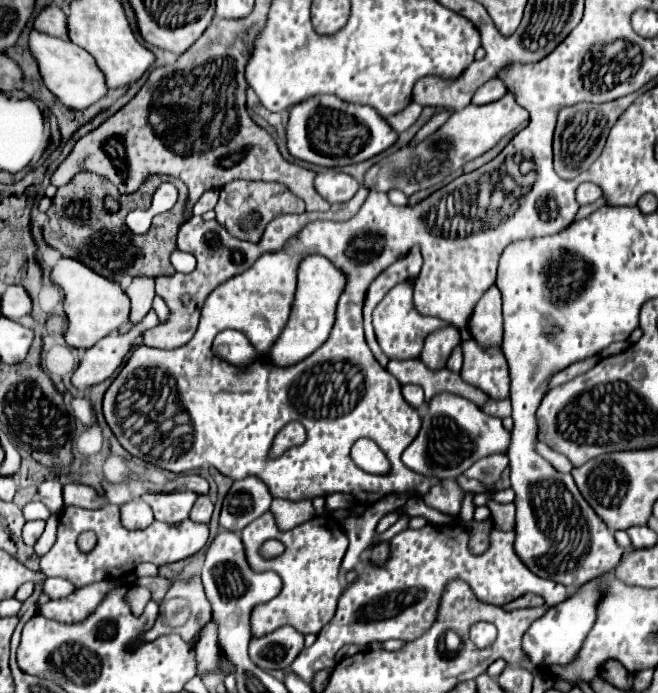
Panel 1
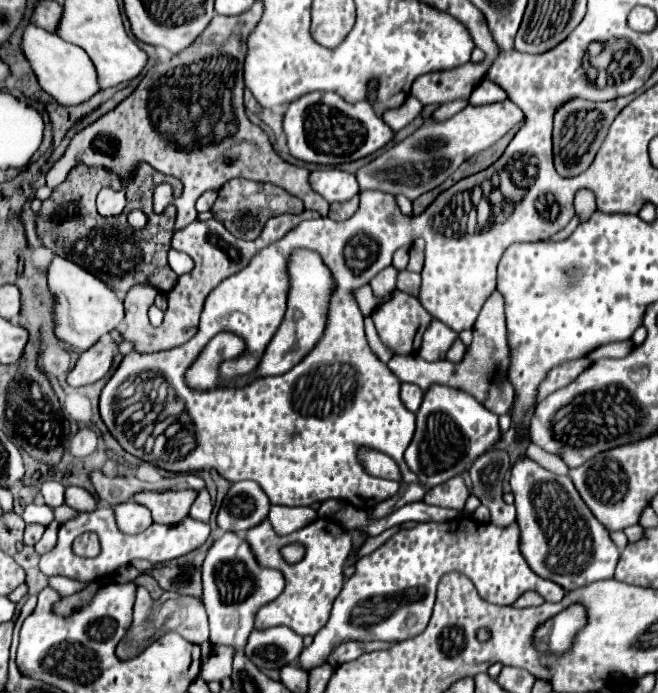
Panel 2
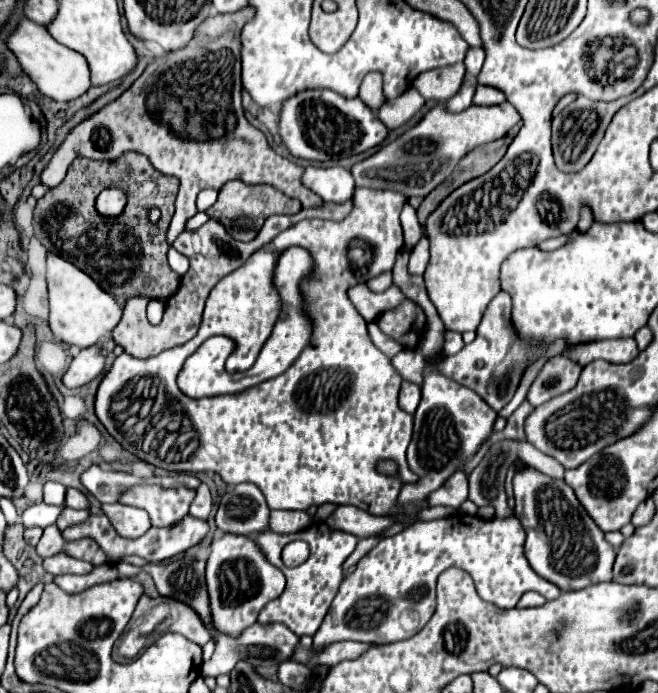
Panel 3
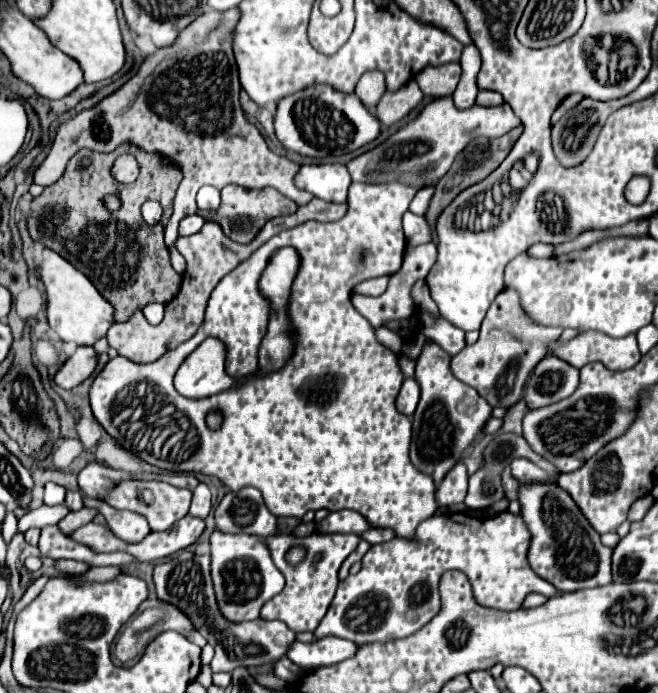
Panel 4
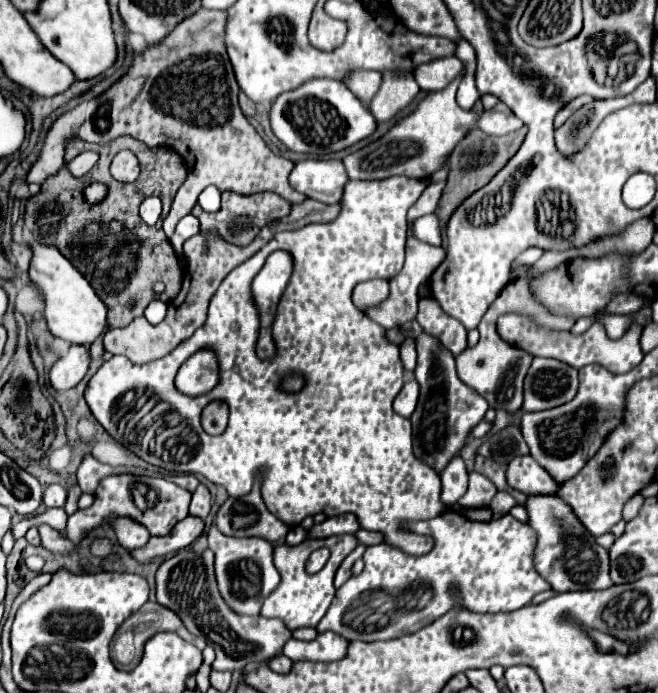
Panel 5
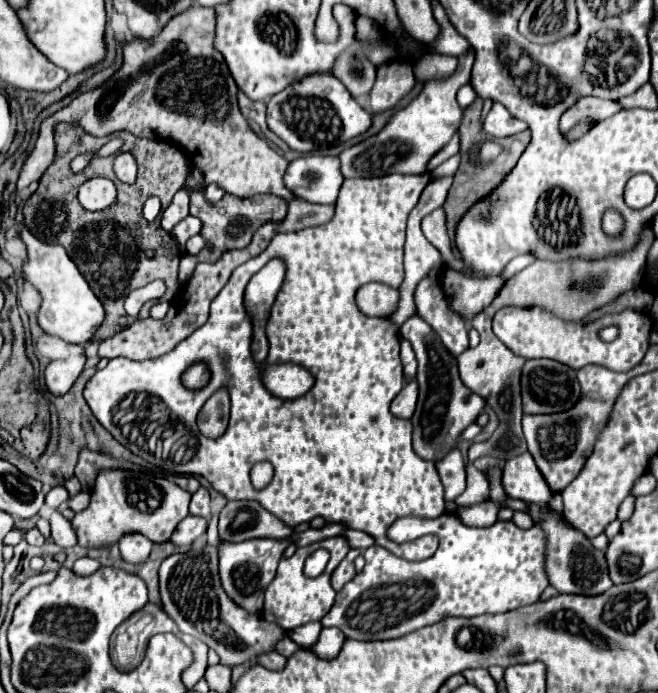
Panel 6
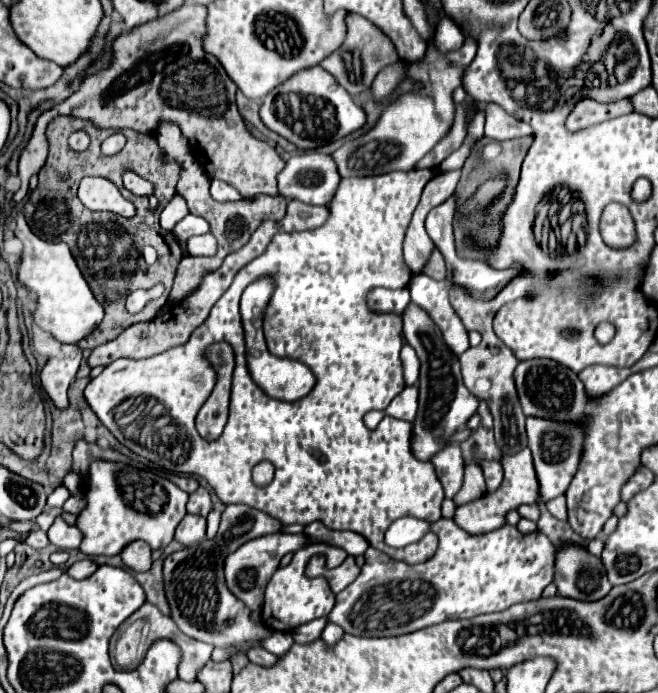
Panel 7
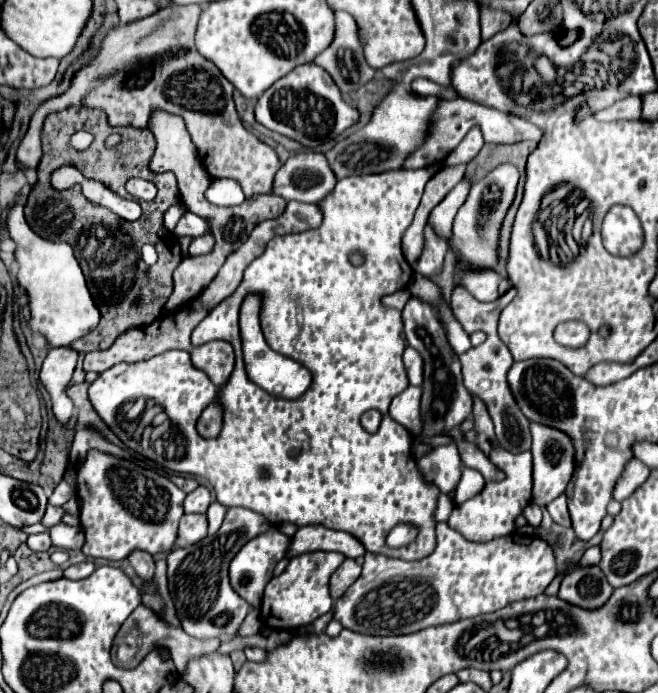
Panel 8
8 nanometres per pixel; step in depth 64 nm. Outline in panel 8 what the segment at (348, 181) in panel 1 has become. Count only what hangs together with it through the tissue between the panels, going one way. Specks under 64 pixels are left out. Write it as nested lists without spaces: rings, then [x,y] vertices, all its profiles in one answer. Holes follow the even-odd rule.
[[[300,152],[290,156],[276,172],[274,194],[288,200],[306,204],[318,204],[336,186],[336,174],[332,172],[324,154]]]

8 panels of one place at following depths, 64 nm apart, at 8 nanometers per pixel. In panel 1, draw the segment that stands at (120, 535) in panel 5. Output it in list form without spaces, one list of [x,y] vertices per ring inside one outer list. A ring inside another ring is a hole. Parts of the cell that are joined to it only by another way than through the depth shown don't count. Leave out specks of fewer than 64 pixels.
[[[134,500],[134,502],[124,504],[120,508],[120,512],[122,512],[122,524],[128,530],[142,530],[154,522],[152,508],[148,504],[144,504],[142,500]]]

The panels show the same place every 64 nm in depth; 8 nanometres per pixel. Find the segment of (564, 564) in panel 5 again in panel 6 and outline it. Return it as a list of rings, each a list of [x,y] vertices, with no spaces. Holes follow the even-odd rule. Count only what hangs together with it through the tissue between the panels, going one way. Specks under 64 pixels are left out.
[[[544,506],[540,510],[538,526],[544,532],[546,550],[544,550],[544,570],[550,580],[550,584],[560,594],[602,594],[612,586],[612,580],[608,576],[608,564],[604,560],[604,552],[596,550],[588,536],[584,536],[578,528],[572,528],[572,524],[566,522],[566,518],[552,510],[550,506]]]

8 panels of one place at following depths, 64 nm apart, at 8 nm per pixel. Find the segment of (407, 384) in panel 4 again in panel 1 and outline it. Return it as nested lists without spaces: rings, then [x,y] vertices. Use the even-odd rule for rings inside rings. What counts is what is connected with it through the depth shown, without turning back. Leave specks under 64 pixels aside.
[[[408,384],[402,388],[402,394],[406,398],[408,404],[412,404],[414,408],[420,408],[424,404],[424,390],[420,386],[414,386],[414,384]]]

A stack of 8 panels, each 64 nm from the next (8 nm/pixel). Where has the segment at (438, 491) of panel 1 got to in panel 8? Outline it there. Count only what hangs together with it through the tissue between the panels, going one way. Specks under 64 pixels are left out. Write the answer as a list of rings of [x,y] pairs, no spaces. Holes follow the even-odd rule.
[[[456,444],[438,446],[418,460],[420,470],[434,482],[442,494],[450,494],[456,490],[462,476],[462,458]]]

